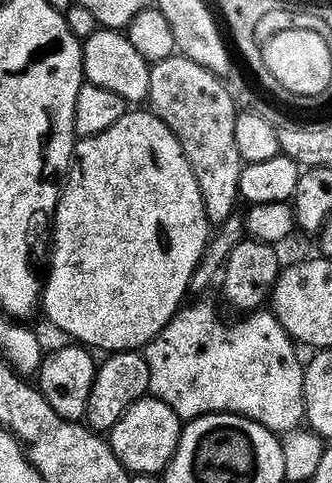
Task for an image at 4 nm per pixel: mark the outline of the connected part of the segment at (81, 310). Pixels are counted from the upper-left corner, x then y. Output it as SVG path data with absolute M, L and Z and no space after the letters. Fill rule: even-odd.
M126 112L125 117L119 119L119 123L115 123L115 127L107 127L107 131L99 135L78 140L67 180L61 189L61 199L57 202L57 212L51 218L53 262L49 265L49 277L47 273L47 280L43 285L43 313L45 309L46 319L59 332L66 333L69 336L66 338L93 351L102 349L102 354L105 355L144 350L149 342L154 341L171 324L173 316L186 300L185 293L190 292L189 284L199 267L205 248L209 246L211 236L211 222L205 210L203 195L199 191L199 183L195 183L195 171L191 171L191 163L187 163L183 147L179 147L179 139L175 139L171 130L154 113L144 112Z

